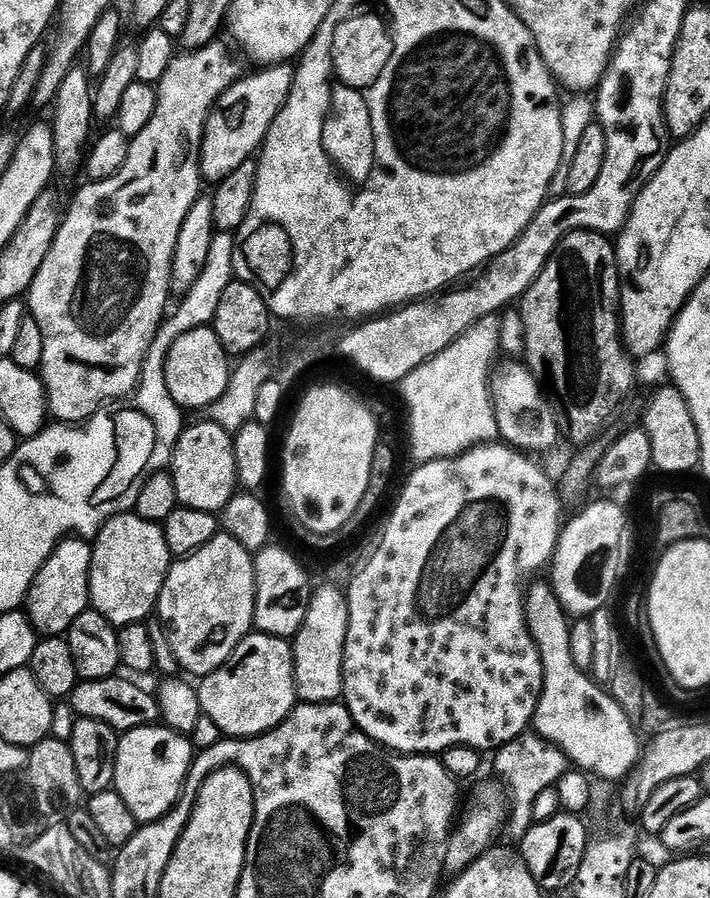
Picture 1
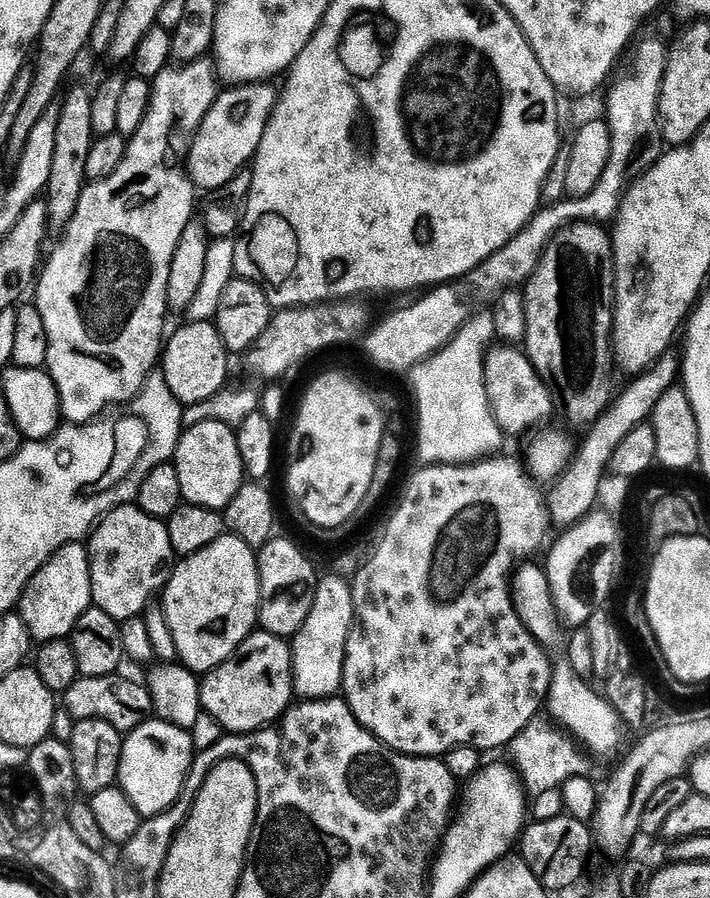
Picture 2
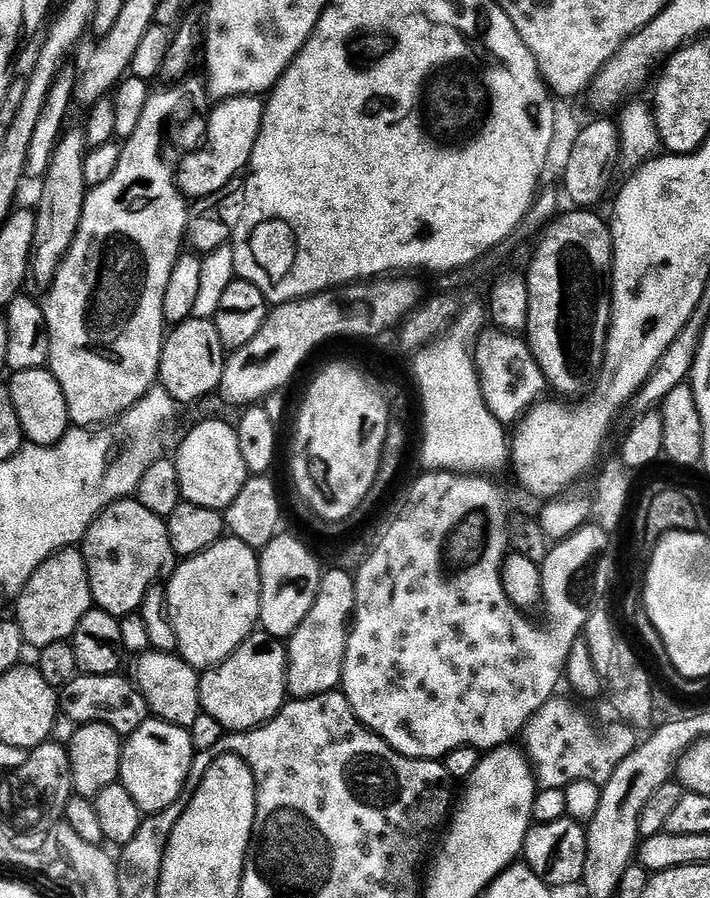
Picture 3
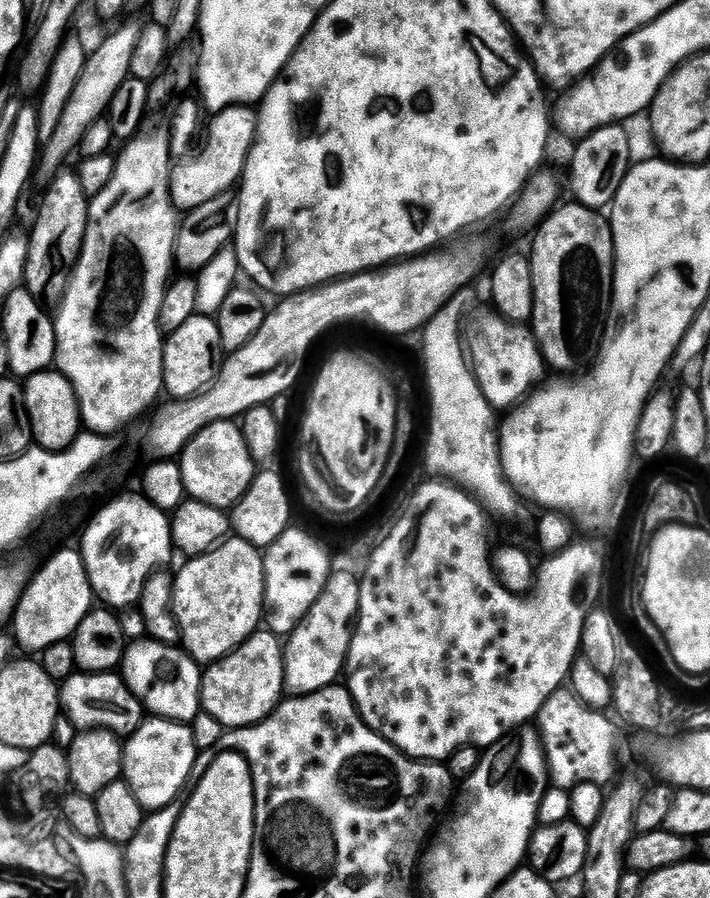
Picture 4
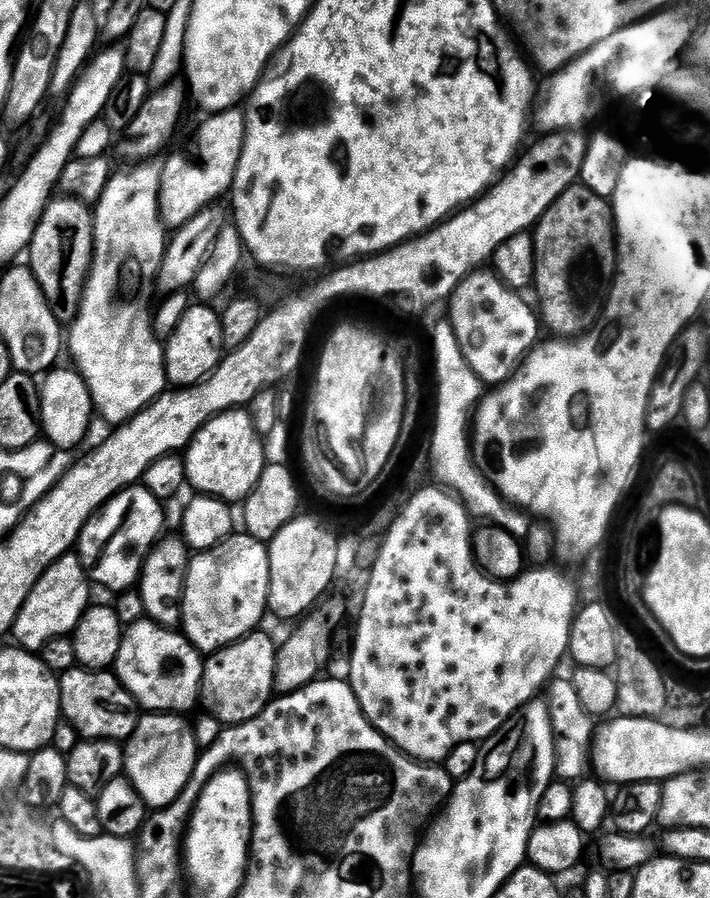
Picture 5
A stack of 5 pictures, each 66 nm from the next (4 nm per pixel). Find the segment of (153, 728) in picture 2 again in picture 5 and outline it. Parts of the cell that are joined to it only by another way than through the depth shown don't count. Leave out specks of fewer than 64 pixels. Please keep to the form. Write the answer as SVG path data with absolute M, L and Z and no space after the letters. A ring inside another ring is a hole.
M144 714L141 715L134 734L126 741L124 748L124 772L126 778L142 794L149 809L167 808L169 804L181 799L192 780L192 771L196 769L198 747L196 736L180 714Z

